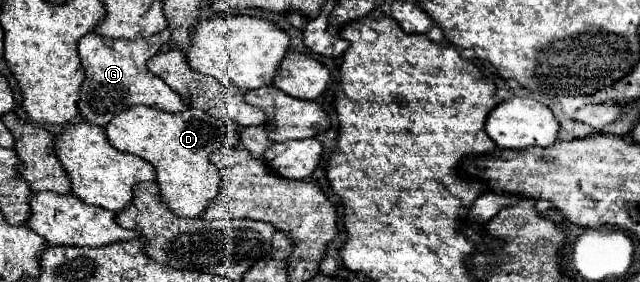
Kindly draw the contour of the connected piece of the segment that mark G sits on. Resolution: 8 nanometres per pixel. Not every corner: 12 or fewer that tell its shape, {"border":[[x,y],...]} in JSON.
{"border":[[171,32],[127,42],[79,40],[77,106],[105,126],[145,104],[187,110],[147,68]]}

